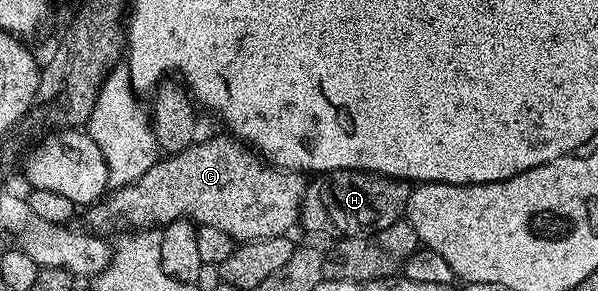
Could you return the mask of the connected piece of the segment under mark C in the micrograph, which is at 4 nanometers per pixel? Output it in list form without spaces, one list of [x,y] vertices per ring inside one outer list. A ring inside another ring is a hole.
[[[221,132],[213,138],[197,140],[182,152],[158,160],[142,176],[127,186],[113,189],[107,195],[108,203],[97,201],[87,207],[88,222],[93,231],[104,232],[107,226],[121,222],[124,228],[160,228],[180,218],[195,220],[200,226],[219,228],[237,243],[253,242],[279,234],[287,235],[288,229],[300,220],[300,205],[304,195],[306,178],[294,170],[281,170],[279,166],[266,164],[264,159],[245,143]]]

